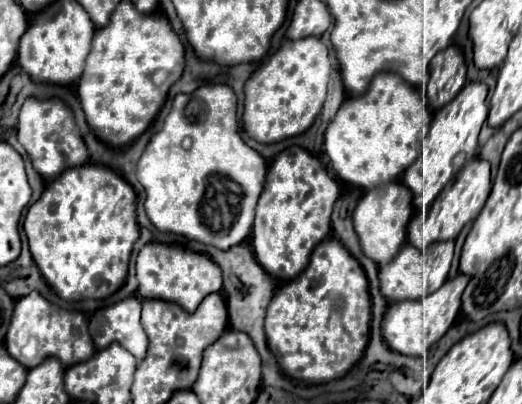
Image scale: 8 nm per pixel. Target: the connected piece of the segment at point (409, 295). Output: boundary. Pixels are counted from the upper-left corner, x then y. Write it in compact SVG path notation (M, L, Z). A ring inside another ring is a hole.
M442 241L440 245L430 245L428 251L424 253L406 243L388 265L380 267L380 291L384 293L388 303L416 301L420 297L428 297L428 293L440 289L440 285L444 285L444 281L448 279L452 257L454 257L454 241Z

